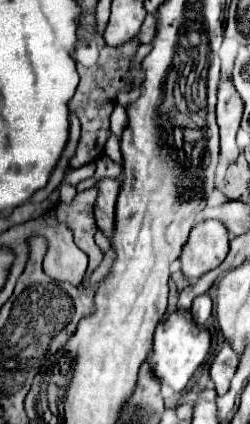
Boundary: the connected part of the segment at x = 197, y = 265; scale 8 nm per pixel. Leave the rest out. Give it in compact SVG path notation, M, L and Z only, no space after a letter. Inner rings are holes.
M220 220L198 222L182 250L182 272L186 278L200 278L224 262L228 254L228 230Z

